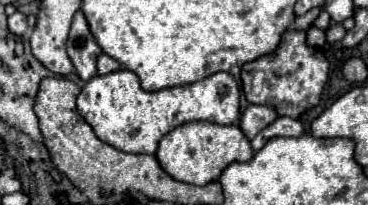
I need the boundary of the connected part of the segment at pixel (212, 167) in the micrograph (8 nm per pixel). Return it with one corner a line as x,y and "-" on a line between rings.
188,122
172,132
168,132
156,150
156,158
160,166
180,182
188,182
194,186
204,186
212,180
218,180
222,170
232,162
248,162
254,156
248,138
234,124
220,126
212,122

